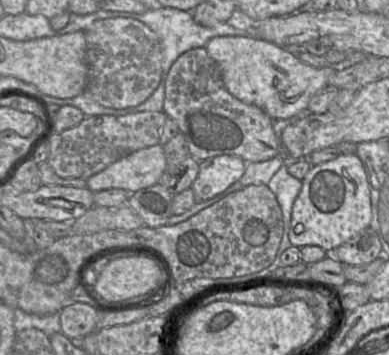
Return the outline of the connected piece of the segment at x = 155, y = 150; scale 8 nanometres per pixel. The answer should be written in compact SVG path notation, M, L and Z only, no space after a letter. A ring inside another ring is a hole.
M158 143L121 157L90 176L86 187L92 192L118 188L135 193L157 184L166 168L164 148Z

